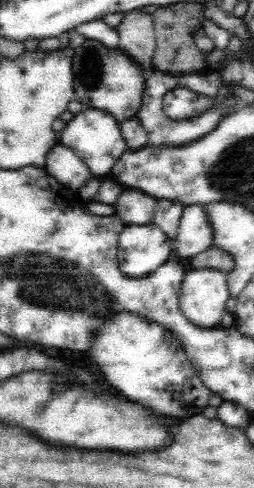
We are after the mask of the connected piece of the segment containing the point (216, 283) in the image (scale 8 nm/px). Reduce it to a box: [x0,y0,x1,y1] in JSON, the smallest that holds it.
[181,268,230,327]

